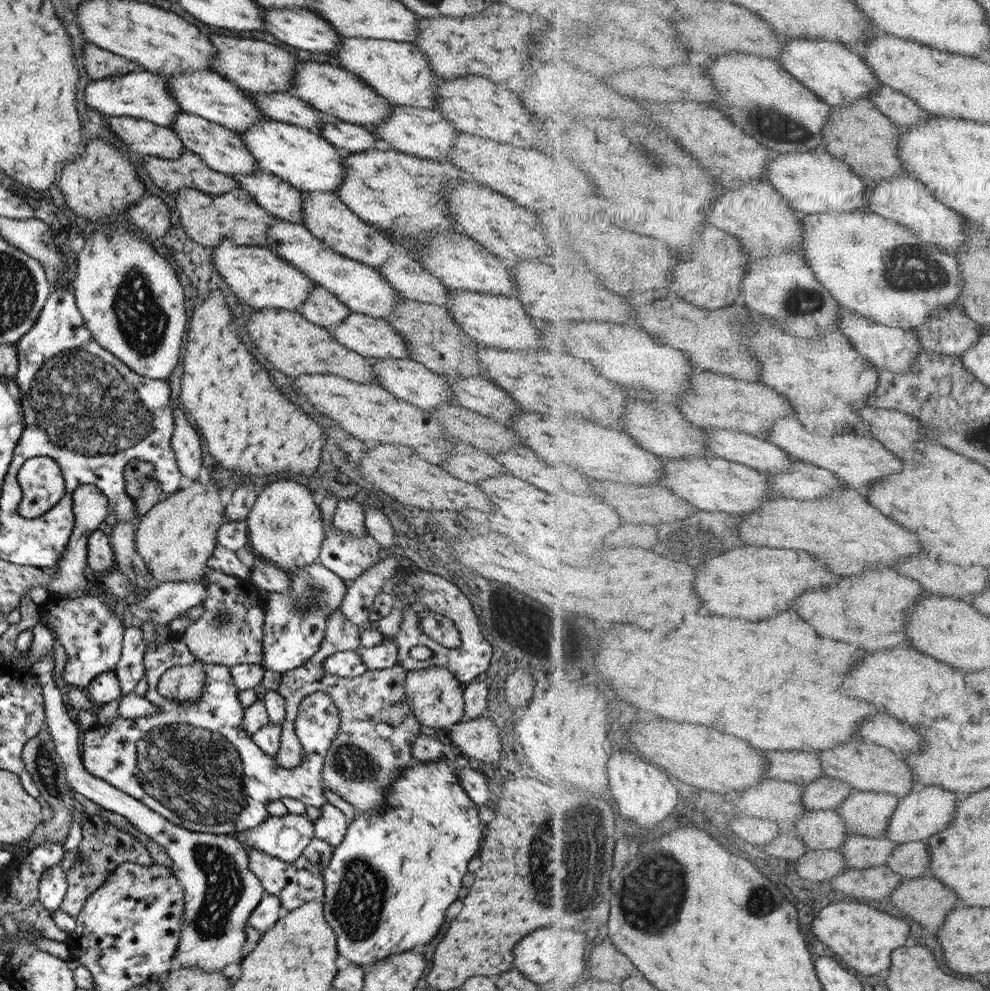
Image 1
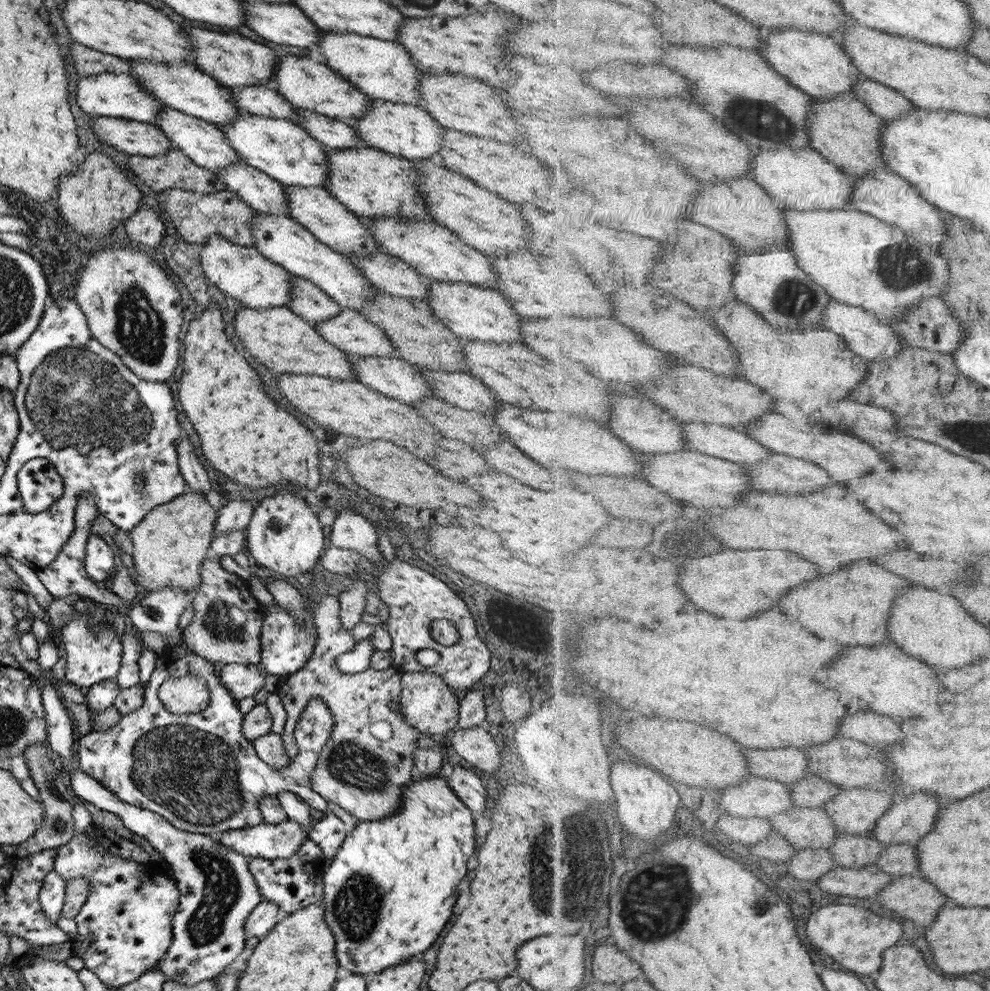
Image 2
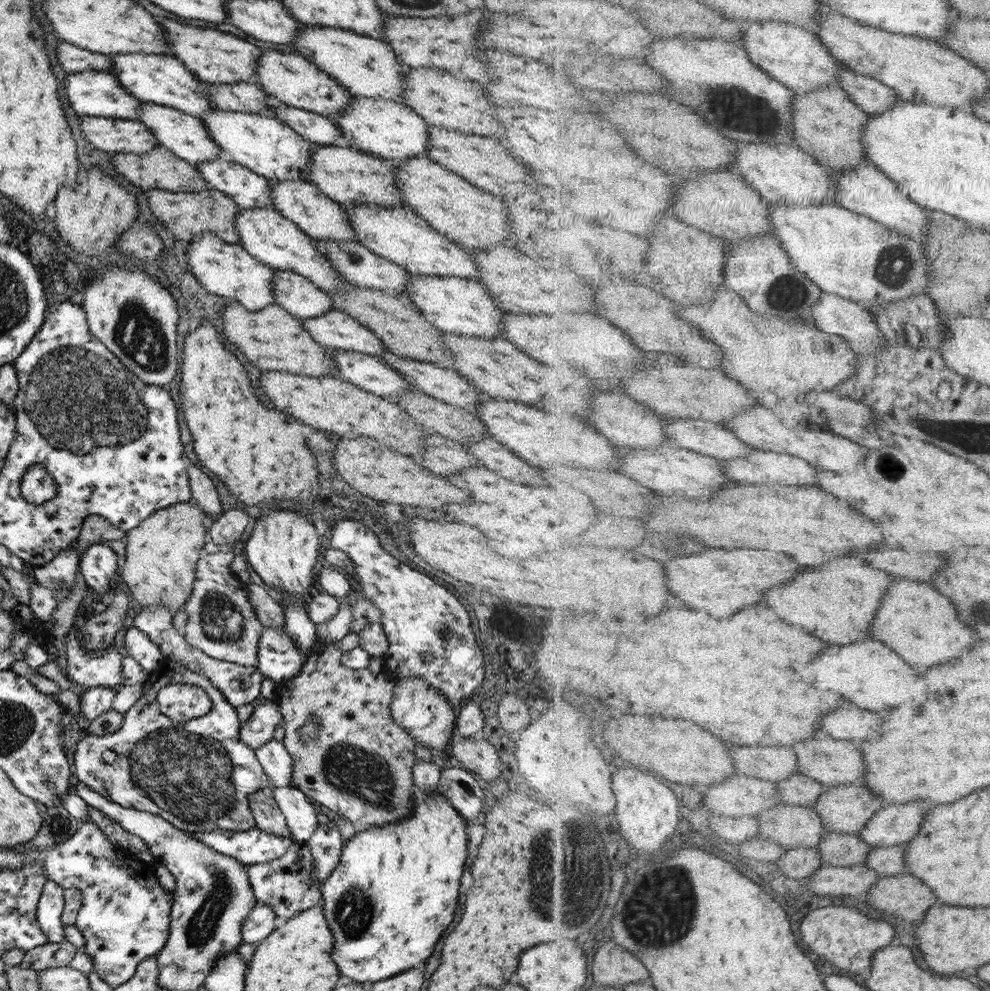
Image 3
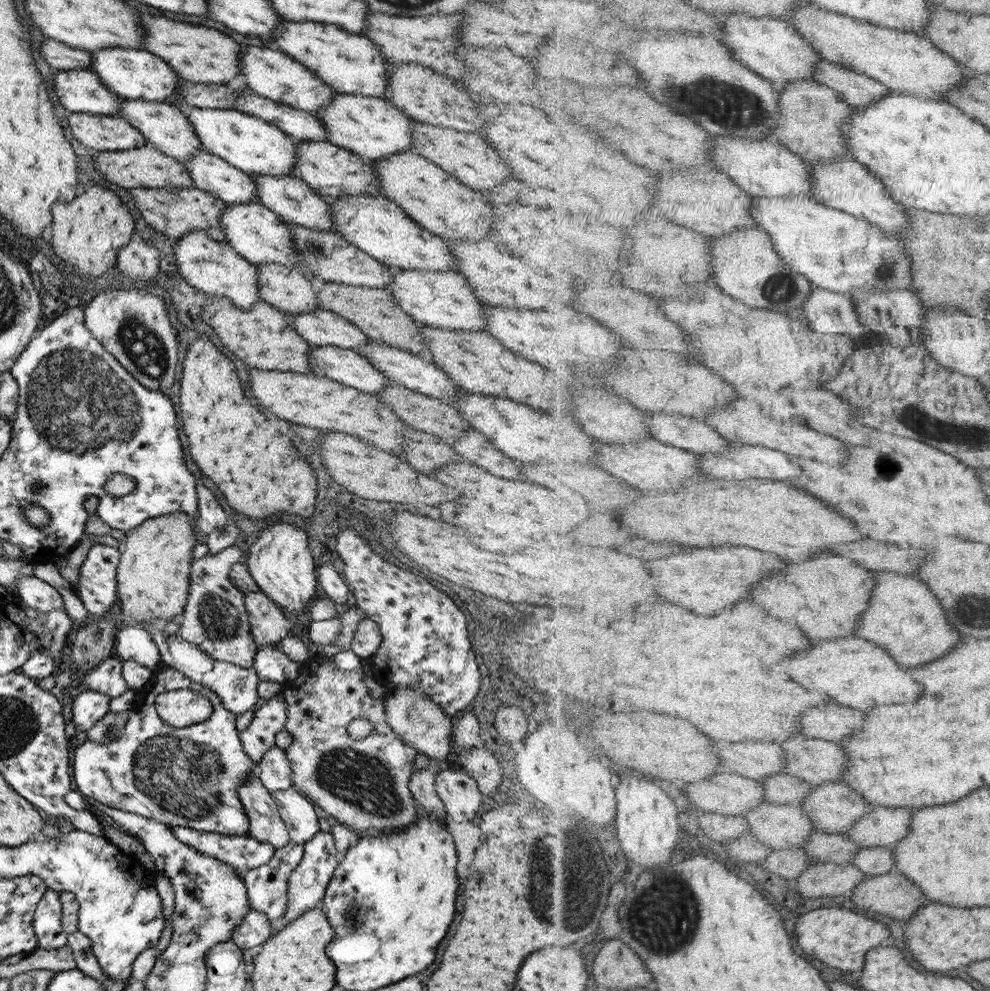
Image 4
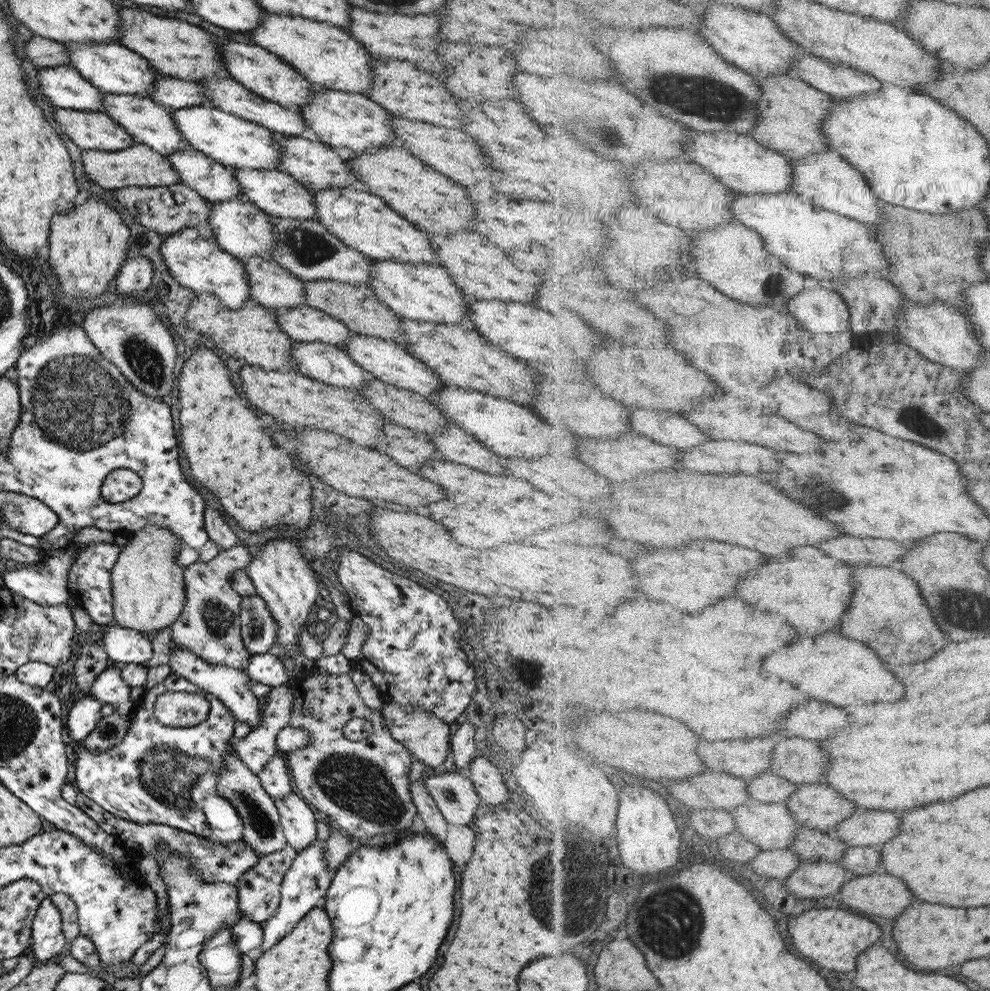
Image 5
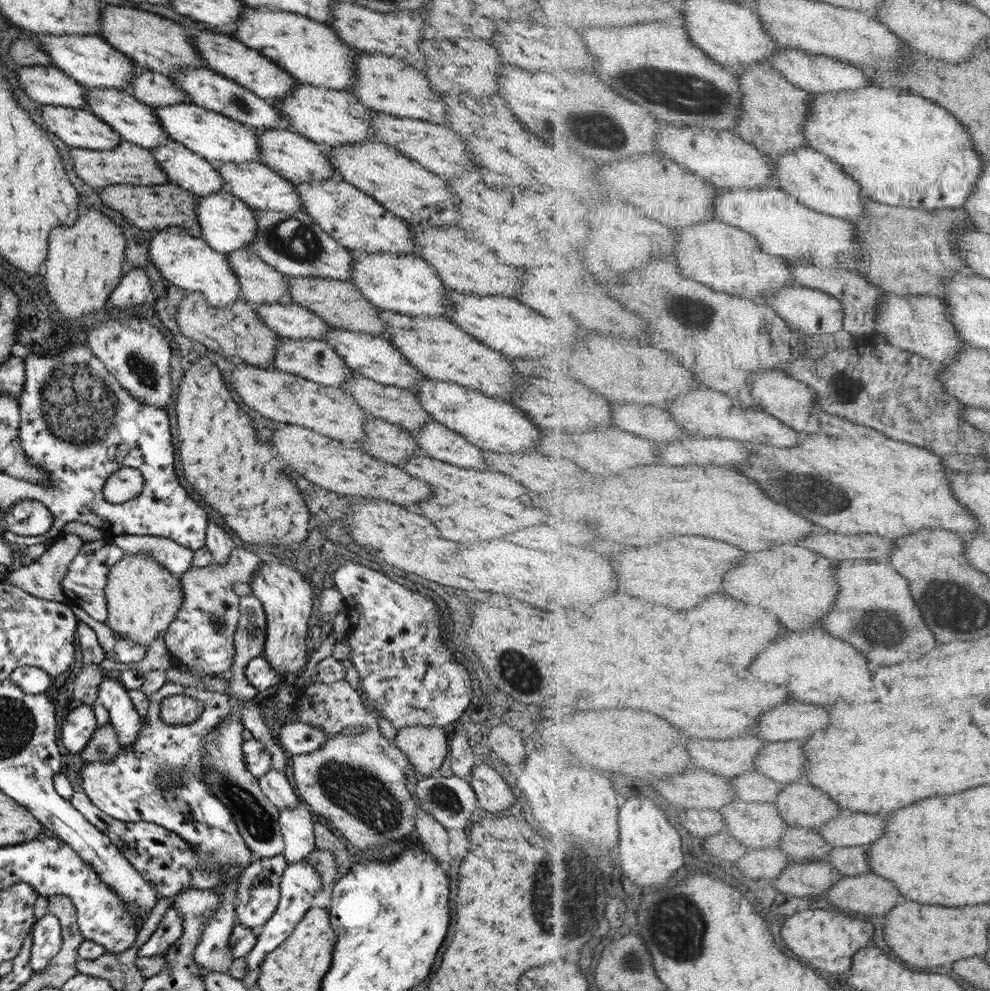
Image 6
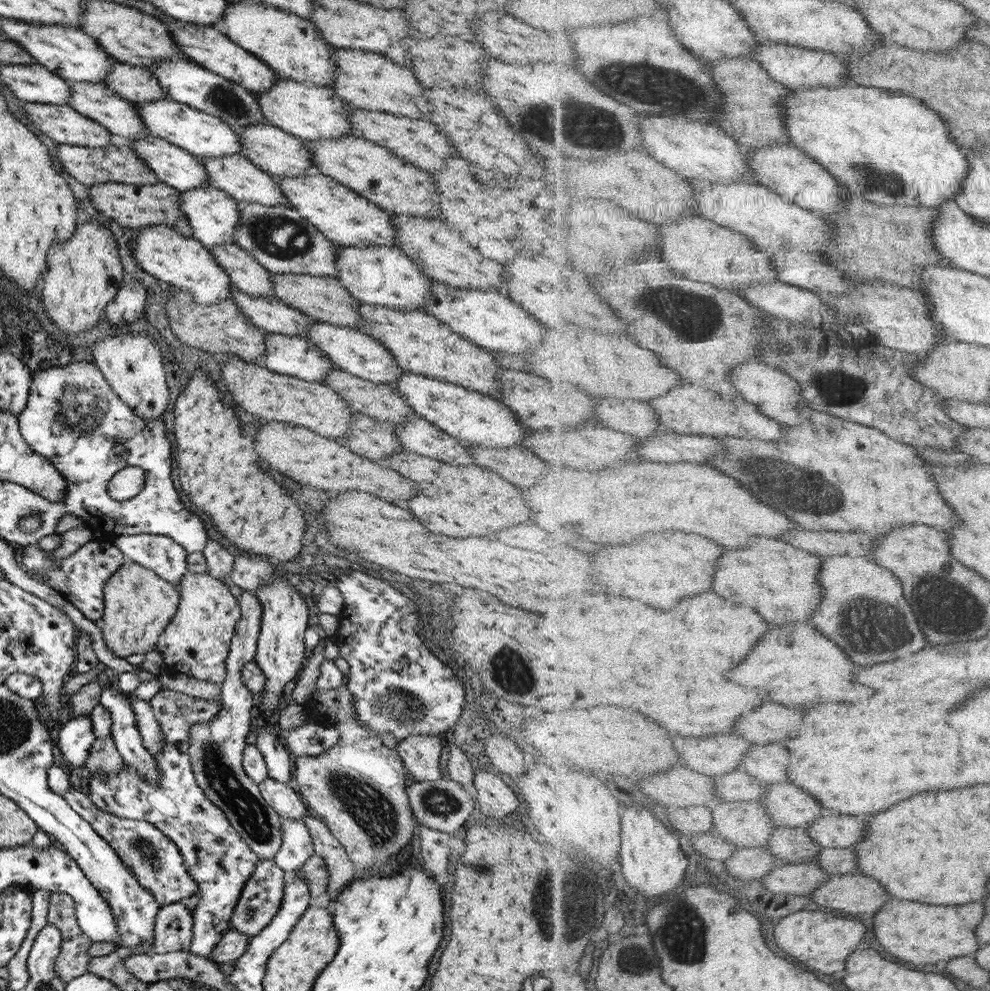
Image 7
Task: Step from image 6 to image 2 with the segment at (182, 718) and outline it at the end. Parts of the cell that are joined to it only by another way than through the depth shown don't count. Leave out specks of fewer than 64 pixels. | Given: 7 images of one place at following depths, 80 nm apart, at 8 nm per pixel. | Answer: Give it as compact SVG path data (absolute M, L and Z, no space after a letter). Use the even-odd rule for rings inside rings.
M193 674L166 678L157 689L161 704L173 714L190 715L203 710L208 703L205 681Z

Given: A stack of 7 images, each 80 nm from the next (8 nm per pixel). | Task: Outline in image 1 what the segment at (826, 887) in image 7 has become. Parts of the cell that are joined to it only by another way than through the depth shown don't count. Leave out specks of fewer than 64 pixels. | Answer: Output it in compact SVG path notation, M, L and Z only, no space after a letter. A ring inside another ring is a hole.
M928 875L919 878L905 878L892 899L904 915L915 918L917 923L929 933L929 926L941 926L947 914L957 906L959 896L947 888L941 880Z

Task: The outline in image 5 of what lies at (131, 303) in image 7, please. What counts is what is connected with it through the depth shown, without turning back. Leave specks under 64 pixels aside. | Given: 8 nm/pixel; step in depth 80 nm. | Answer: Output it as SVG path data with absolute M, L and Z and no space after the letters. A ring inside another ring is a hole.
M125 254L115 278L116 297L131 297L139 294L141 290L151 287L153 269L151 260L145 256Z

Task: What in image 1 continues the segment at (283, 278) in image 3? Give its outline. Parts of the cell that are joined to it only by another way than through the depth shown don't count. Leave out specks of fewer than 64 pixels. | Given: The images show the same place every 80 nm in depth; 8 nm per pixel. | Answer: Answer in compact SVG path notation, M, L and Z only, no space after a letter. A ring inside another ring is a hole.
M314 285L308 298L297 308L296 312L310 323L329 329L341 324L350 310L340 300L337 300L333 293L319 285Z

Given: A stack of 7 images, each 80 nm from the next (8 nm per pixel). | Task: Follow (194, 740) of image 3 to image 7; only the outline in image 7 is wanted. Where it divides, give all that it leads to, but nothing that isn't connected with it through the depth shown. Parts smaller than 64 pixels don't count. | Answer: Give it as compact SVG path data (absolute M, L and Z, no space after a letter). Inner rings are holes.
M161 688L150 698L148 703L152 708L155 720L159 724L159 731L163 735L162 751L153 756L158 770L158 781L150 783L142 779L133 769L123 764L123 768L113 775L93 773L88 780L88 797L103 812L108 812L119 818L144 820L146 823L153 824L155 828L165 833L165 836L168 836L177 845L184 867L188 872L189 880L193 880L198 886L197 892L193 894L198 898L198 901L190 913L192 916L192 939L187 951L195 956L207 959L221 937L232 928L230 925L230 919L233 916L232 910L239 898L243 883L247 882L247 878L253 874L255 863L260 858L251 852L251 849L241 840L237 832L231 828L221 809L217 808L197 786L188 759L187 749L189 748L189 729L191 729L191 725L213 718L222 705L220 700L198 699L187 696L182 692Z

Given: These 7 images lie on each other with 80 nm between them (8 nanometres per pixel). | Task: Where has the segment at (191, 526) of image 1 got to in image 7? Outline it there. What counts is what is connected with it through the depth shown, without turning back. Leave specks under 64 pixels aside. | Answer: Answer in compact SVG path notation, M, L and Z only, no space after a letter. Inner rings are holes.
M125 560L105 581L102 596L103 615L98 621L101 637L109 652L124 661L131 654L145 654L153 648L179 603L176 586L152 570Z

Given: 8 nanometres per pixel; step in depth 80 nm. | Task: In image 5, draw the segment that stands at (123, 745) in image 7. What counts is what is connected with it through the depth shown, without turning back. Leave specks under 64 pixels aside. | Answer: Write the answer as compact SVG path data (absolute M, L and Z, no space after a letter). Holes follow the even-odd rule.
M119 665L107 666L93 679L90 686L90 694L102 704L110 704L115 707L115 713L121 715L128 727L132 719L134 703L130 700L130 688L121 678Z

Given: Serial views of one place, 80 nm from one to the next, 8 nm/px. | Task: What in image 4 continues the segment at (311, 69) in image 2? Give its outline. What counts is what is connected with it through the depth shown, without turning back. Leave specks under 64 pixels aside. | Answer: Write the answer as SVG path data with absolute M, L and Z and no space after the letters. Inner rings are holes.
M244 42L240 50L240 74L245 78L246 88L253 94L272 100L289 108L301 109L315 114L325 108L334 97L334 90L318 79L307 67L293 60L284 52L257 47Z

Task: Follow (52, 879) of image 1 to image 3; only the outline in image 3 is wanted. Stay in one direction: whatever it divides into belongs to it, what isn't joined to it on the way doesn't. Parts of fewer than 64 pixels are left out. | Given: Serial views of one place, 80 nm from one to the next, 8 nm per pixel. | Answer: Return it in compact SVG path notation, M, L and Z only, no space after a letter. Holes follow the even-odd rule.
M51 879L42 886L36 906L36 919L39 928L46 934L46 943L58 943L64 940L63 924L60 914L64 907L62 888Z

